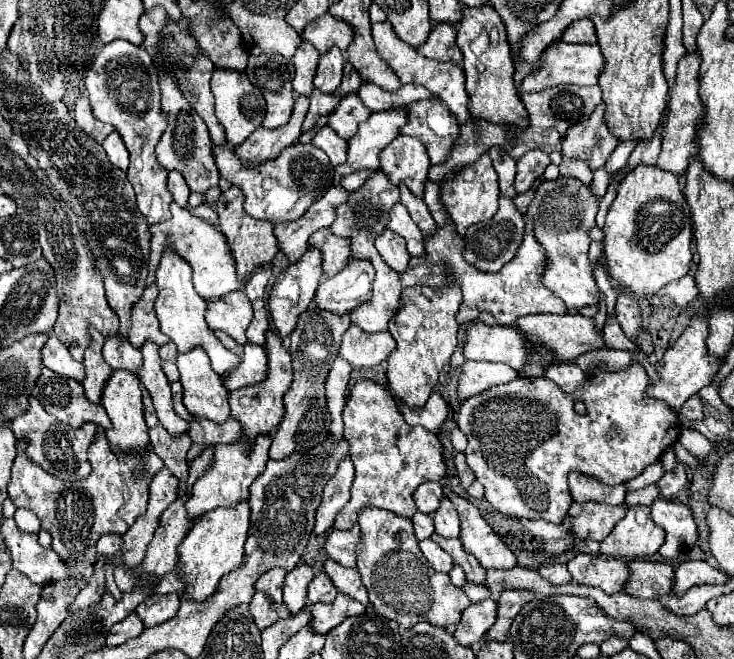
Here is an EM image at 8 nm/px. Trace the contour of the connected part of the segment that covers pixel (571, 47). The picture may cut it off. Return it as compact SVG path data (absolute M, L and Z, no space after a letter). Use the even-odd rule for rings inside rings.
M556 42L556 44L548 46L542 52L540 62L542 64L536 68L536 72L528 74L520 82L520 88L518 88L520 94L522 92L540 92L544 88L558 86L558 84L592 86L592 84L598 84L598 74L600 74L600 68L604 66L602 52L600 52L598 44L566 44L566 42Z

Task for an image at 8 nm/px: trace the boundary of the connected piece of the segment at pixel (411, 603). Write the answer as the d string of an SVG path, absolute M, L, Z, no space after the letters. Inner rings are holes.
M364 508L358 514L358 524L362 534L356 568L368 590L370 602L380 616L396 620L406 628L412 628L422 620L442 628L460 622L460 616L470 606L470 600L460 588L452 586L448 574L436 572L426 562L418 548L418 540L414 538L412 520L388 510Z

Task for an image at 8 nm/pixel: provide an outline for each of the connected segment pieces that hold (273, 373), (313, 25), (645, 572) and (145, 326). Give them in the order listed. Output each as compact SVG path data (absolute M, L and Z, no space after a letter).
M274 330L266 332L266 350L268 350L268 378L262 384L256 384L252 388L242 388L230 392L230 408L232 418L240 422L242 426L242 440L254 444L254 440L262 434L272 434L282 418L284 418L284 394L290 388L292 382L292 358L290 352L284 348L280 336L276 336Z
M324 14L306 24L302 30L302 40L310 42L322 54L326 54L332 46L346 52L348 44L352 44L352 30L332 14Z
M632 560L628 564L630 576L624 584L624 592L636 598L660 598L672 592L674 570L670 564Z
M152 284L144 290L144 296L132 310L132 328L128 332L128 340L132 346L142 348L144 342L154 342L158 346L168 344L168 336L160 332L160 326L156 324L156 314L154 314L154 302L158 296L158 288Z

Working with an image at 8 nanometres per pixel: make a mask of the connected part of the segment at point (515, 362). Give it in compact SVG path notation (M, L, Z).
M480 320L464 324L464 358L502 362L514 370L520 370L528 358L528 346L524 336L518 336L512 326L488 326Z

